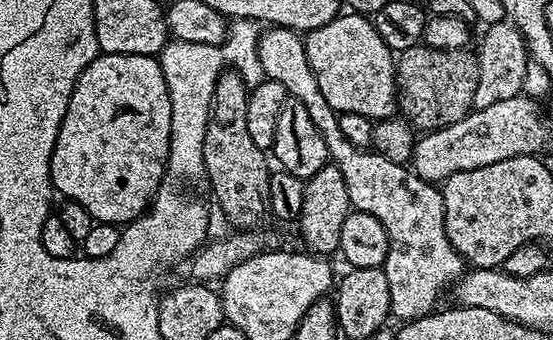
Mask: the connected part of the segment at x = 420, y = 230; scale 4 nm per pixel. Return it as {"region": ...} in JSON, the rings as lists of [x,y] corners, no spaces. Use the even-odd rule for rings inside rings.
{"region":[[[285,26],[264,29],[259,36],[263,77],[277,80],[277,84],[282,84],[285,92],[309,112],[313,124],[317,124],[317,132],[321,132],[321,140],[325,140],[330,165],[345,176],[352,207],[381,220],[387,233],[387,258],[382,267],[389,280],[392,315],[403,322],[424,318],[440,305],[443,289],[458,282],[465,273],[465,259],[449,244],[445,232],[442,189],[419,178],[407,166],[393,164],[393,160],[385,160],[385,156],[370,148],[360,148],[345,140],[339,114],[321,93],[317,76],[313,76],[313,68],[309,68],[303,43],[304,39],[296,31]]]}

